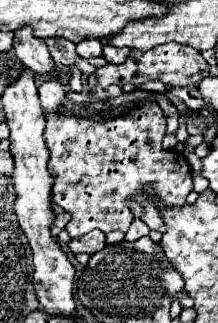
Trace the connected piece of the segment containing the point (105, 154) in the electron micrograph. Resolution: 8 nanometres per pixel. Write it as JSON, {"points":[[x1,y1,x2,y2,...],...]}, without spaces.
{"points":[[145,99,145,101,141,101,141,105,129,109,127,113,123,113,115,119,105,119,105,121,91,119,89,115,73,115,73,113,63,113,63,111,45,115,45,119,47,119,45,143,51,153,49,171,55,177,53,203,61,205,67,213,71,213,71,221,65,227,71,237,83,237,85,233,89,233,93,229,101,229,103,233,117,229,117,231,125,233,133,221,133,213,127,207,127,199,135,199,143,207,141,221,147,223,149,229,163,233,165,223,163,223,159,211,143,195,141,187,151,185,157,191,157,199,169,207,185,205,185,197,193,191,193,179,191,179,191,169,189,169,187,157,179,151,165,151,161,147,161,141,165,137,165,117,163,117,161,107,155,101]]}

